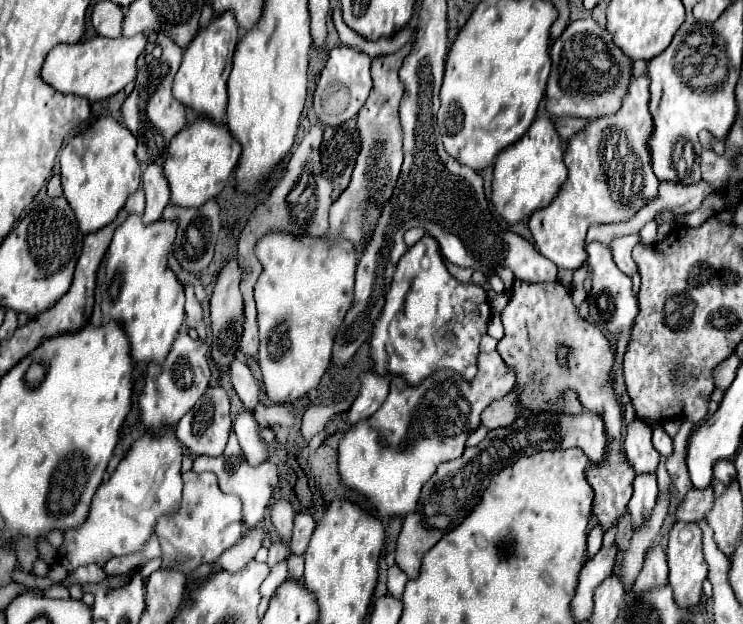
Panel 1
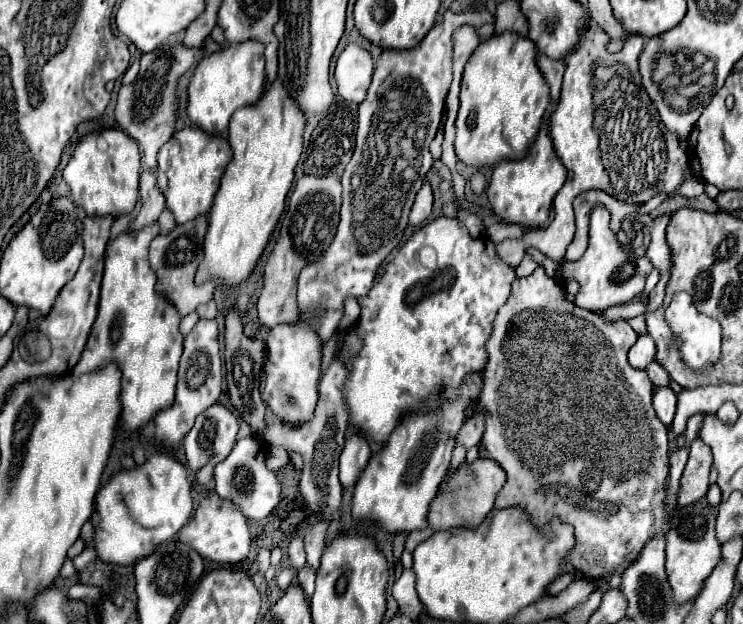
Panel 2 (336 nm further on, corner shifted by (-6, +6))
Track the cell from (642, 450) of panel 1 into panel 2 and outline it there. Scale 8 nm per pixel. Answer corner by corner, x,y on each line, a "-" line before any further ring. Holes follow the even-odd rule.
639,336
635,346
629,350
629,364
635,370
647,370
647,366
655,360
655,344
651,336

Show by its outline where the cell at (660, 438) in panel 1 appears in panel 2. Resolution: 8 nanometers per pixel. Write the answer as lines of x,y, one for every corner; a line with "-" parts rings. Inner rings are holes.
657,362
649,364
647,374
649,374
649,380
651,380
651,384
653,384
655,388
667,388
669,382
671,382
671,380
669,380
669,374
667,374

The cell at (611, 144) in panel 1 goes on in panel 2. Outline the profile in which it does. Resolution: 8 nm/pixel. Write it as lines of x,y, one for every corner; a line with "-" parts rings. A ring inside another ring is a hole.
589,28
583,32
583,42
567,56
567,70
563,76
563,90
557,108
551,116
551,140
561,164
567,170
567,182
553,200
555,220
545,230
525,232
521,242
505,240
497,244
497,254
513,268
523,260
525,248
537,248
553,262
565,260
565,248
575,236
573,200
587,190
603,190
621,202
643,206
659,194
675,194
687,180
687,154
677,138
663,126
653,102
641,86
637,70
639,54
643,52
643,36
627,36
619,52
609,52
611,38
-
601,154
617,158
611,172
605,174

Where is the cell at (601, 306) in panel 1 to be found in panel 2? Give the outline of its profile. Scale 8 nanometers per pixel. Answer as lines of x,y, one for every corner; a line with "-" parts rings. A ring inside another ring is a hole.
597,206
591,214
589,224
589,248
577,262
563,262
561,264
563,276
569,276
579,282
581,290
575,296
575,304
587,308
591,312
603,312
611,306
621,306
635,300
645,286
645,278
651,270
651,262
645,256
629,258
629,252
621,248
621,242
609,228
609,212
605,206

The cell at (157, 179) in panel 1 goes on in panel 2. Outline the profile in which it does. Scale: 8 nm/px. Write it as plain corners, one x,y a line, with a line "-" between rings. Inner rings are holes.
141,172
141,212
135,218
135,222
131,224
131,230
141,230
153,222
157,222
157,218
161,216
163,208
165,208
165,196
163,192
157,188
155,182
155,172

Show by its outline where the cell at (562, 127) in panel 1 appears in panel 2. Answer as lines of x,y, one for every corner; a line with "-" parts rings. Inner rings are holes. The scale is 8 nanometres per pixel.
539,56
537,60
549,88
551,88
551,102
557,104
559,102
559,94
561,94
561,80
563,80
563,72
565,72
565,64
561,60
551,60
547,56

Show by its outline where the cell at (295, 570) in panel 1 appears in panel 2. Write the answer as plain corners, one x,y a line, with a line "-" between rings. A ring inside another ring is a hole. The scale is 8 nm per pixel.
309,566
301,568
301,570
297,572
297,580
299,580
301,588
305,590
305,594
311,598
311,596
313,596
313,590
315,590
315,570
309,568

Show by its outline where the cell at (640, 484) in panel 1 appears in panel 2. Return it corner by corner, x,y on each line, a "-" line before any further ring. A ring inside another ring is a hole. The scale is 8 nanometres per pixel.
655,388
653,392
653,410
663,422
663,426
671,426
673,416
675,416
675,406
677,406
677,396
673,394
671,388

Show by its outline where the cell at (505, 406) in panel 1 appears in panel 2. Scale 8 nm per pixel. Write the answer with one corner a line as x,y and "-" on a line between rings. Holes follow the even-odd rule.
477,412
463,424
463,428
457,434
457,442
469,450
481,442
483,432
485,432
485,416
481,412

